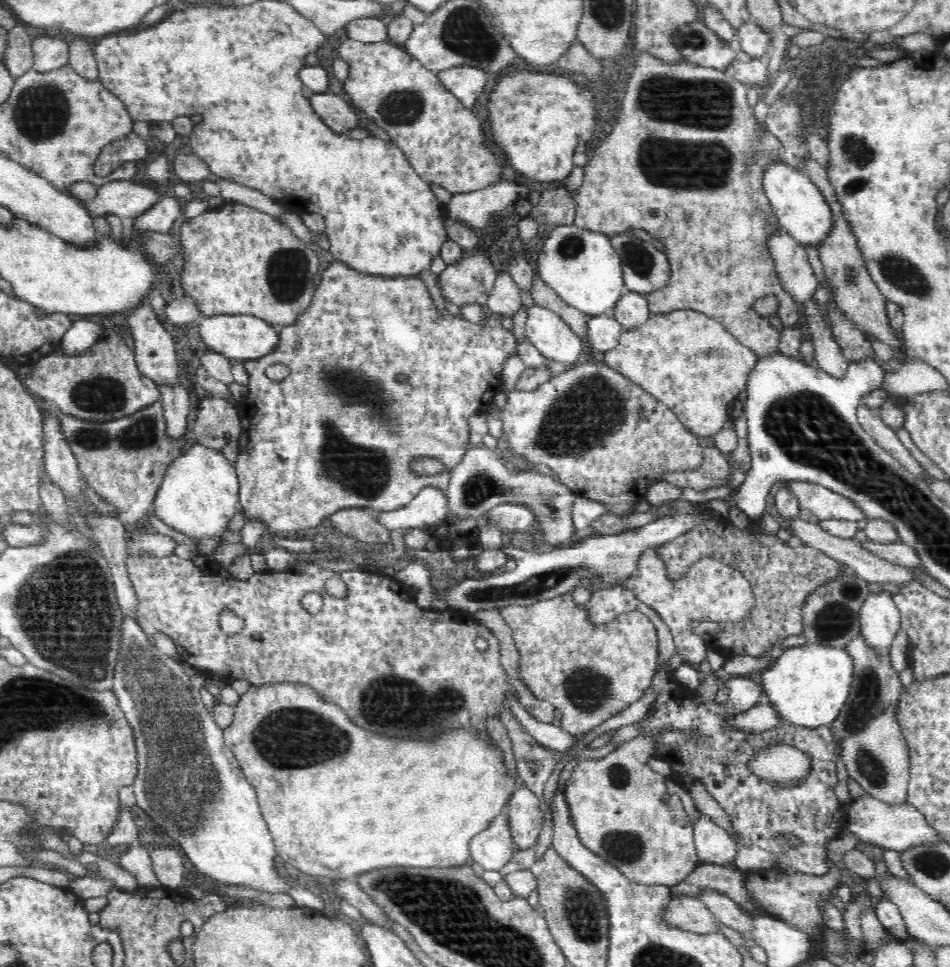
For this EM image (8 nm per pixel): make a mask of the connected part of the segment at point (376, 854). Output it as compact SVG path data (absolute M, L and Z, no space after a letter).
M282 681L281 683L265 684L259 687L250 687L243 693L238 703L233 707L234 718L232 724L223 729L223 741L234 753L235 759L241 765L244 777L255 789L258 798L258 805L267 822L269 834L272 836L275 852L284 862L292 864L301 870L310 879L317 876L324 877L328 882L332 879L351 879L364 872L370 872L374 868L399 867L457 867L466 865L471 861L469 843L474 836L486 830L493 820L504 811L506 800L514 790L516 780L510 778L504 770L504 758L502 752L494 746L488 748L486 740L478 740L476 729L458 727L460 730L448 730L440 740L434 742L416 742L416 740L392 740L378 734L370 734L356 724L350 722L350 718L336 706L320 698L322 693L317 689L310 688L308 684L294 683L293 681Z

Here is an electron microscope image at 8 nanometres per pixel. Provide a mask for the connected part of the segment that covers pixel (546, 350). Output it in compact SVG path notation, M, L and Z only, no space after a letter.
M534 305L527 310L526 337L546 359L573 366L586 351L582 338L557 313Z

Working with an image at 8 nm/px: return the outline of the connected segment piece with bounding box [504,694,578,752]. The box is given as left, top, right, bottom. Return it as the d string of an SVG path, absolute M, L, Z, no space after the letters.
M506 694L506 698L504 699L506 700L506 704L510 706L511 713L516 717L516 720L525 731L548 749L564 752L574 744L575 739L578 739L578 736L572 736L560 727L552 725L552 723L546 724L536 720L524 709L516 696Z

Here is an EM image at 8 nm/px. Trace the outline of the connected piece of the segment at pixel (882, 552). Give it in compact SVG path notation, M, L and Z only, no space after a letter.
M867 539L858 543L872 554L888 562L906 567L921 567L920 555L918 555L916 549L898 540L891 543L881 543Z

